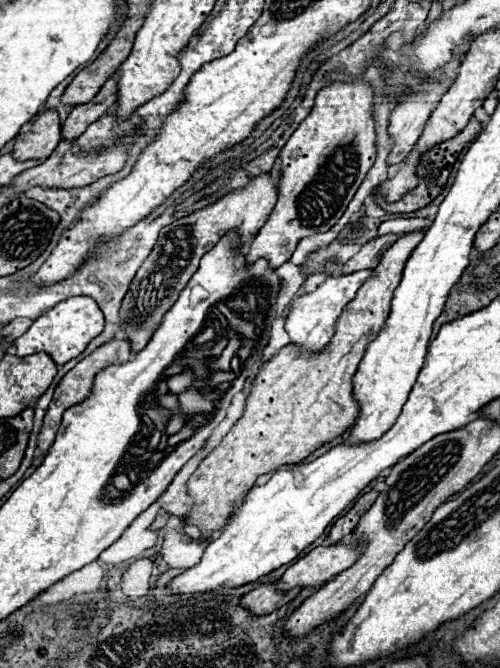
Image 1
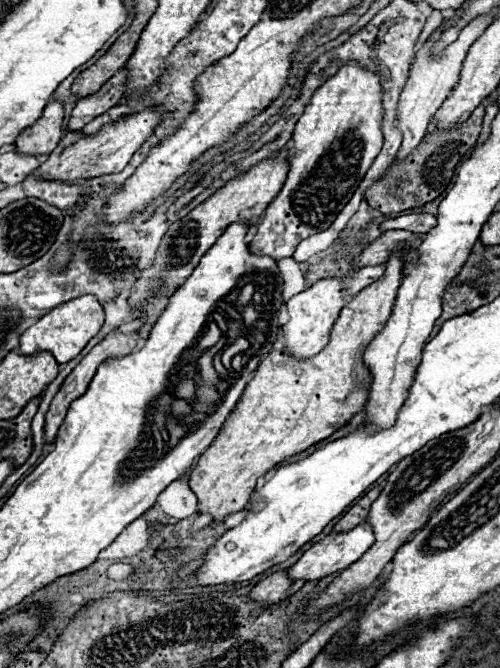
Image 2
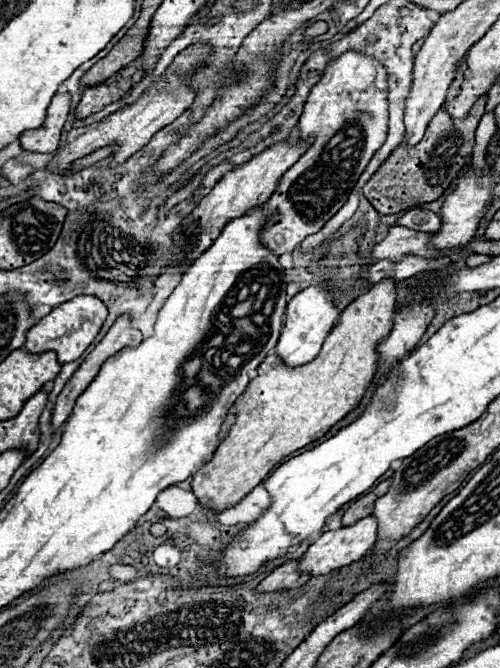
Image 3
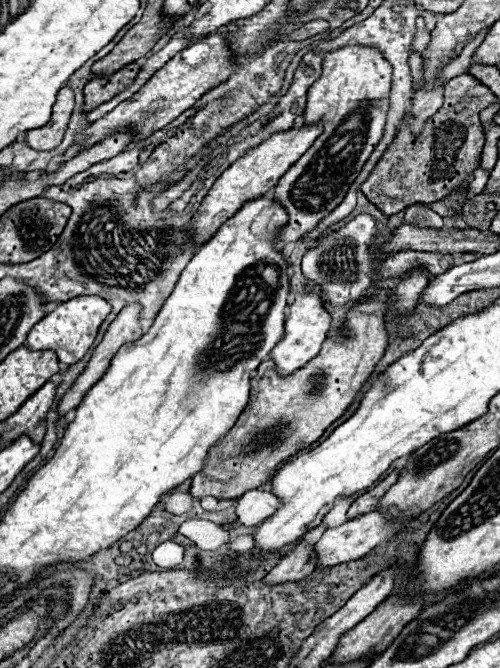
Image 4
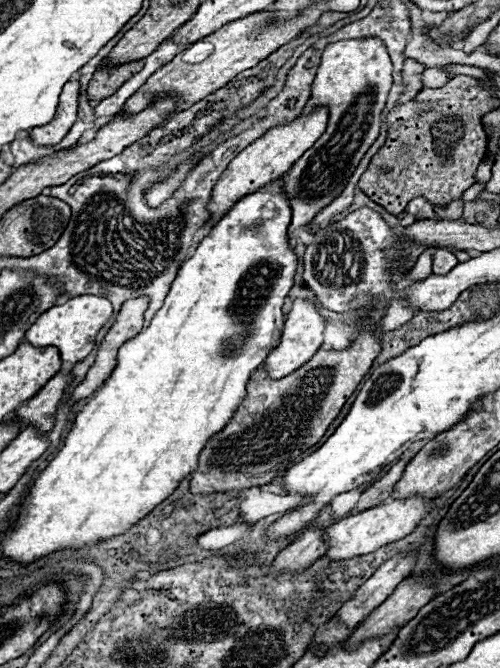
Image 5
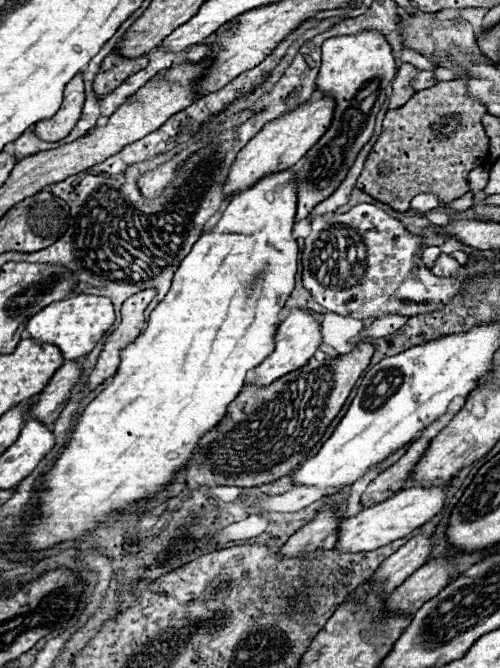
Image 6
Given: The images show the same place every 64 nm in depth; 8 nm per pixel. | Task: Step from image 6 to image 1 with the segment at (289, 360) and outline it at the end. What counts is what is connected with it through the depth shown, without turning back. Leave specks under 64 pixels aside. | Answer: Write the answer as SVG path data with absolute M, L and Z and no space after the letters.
M358 270L340 278L328 276L314 292L306 292L294 298L288 318L286 318L286 332L290 334L290 342L300 346L306 352L320 352L332 338L334 334L334 324L338 320L338 316L342 314L342 308L354 300L360 284L364 284L364 280L368 280L368 276L372 276L372 270Z

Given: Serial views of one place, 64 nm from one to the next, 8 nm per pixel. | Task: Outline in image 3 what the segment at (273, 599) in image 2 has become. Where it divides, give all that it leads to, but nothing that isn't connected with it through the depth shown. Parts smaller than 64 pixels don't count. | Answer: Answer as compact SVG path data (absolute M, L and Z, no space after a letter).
M300 558L298 560L288 560L286 564L274 568L256 586L256 592L276 592L276 590L284 590L284 588L300 588L310 578L310 574L298 572L298 566L300 566Z

